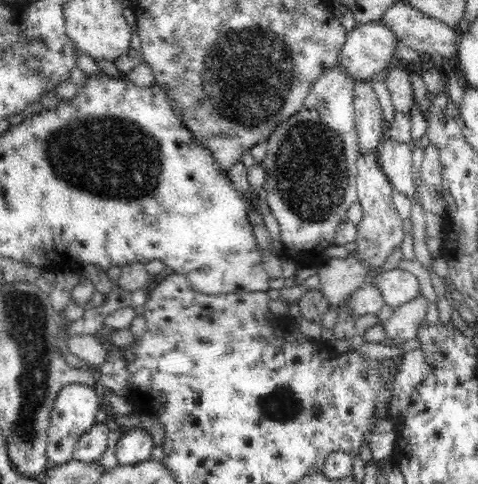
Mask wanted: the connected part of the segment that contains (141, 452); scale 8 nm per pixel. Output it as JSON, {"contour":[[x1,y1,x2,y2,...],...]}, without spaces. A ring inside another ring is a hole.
{"contour":[[131,429,125,432,117,442,116,457,120,465,139,465,149,461,155,448,153,437,145,429]]}

